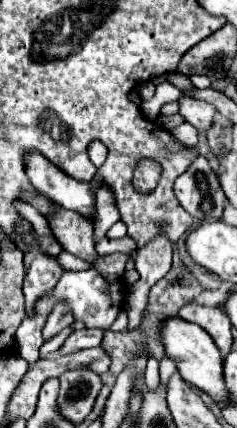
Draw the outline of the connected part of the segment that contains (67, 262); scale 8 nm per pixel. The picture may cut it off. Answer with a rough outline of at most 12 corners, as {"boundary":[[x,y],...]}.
{"boundary":[[67,250],[59,254],[63,270],[93,268],[91,262],[83,262]]}

